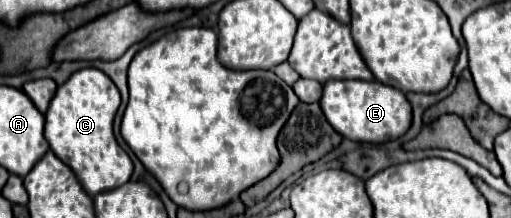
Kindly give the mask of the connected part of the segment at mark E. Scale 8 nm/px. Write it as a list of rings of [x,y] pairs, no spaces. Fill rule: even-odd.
[[[329,80],[319,100],[327,122],[345,138],[355,142],[389,142],[403,136],[411,126],[411,106],[401,90],[377,80]]]

